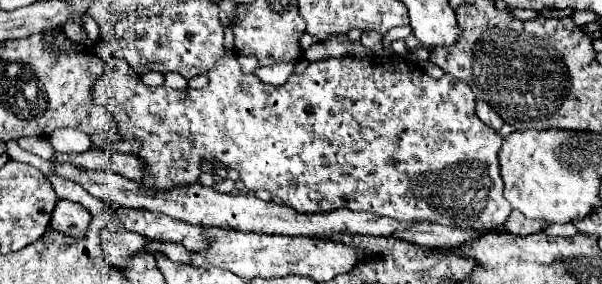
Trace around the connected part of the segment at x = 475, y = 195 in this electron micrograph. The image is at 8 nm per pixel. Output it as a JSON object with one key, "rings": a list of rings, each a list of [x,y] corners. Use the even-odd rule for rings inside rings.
{"rings":[[[221,56],[217,60],[215,68],[211,68],[211,72],[207,76],[209,76],[209,84],[199,90],[193,90],[193,88],[173,90],[167,86],[153,88],[153,86],[143,84],[141,76],[135,76],[135,70],[125,60],[113,58],[105,64],[103,78],[99,78],[95,82],[95,86],[91,88],[91,100],[95,104],[107,108],[113,122],[117,124],[117,132],[119,132],[121,140],[139,140],[141,142],[141,150],[137,156],[145,164],[143,180],[141,180],[143,188],[155,188],[157,192],[167,192],[167,190],[173,190],[175,186],[183,188],[183,186],[197,184],[199,176],[203,172],[201,170],[203,162],[219,162],[221,166],[225,166],[229,170],[237,170],[249,190],[267,190],[273,196],[279,196],[285,202],[285,206],[289,206],[297,212],[303,212],[303,214],[327,212],[327,210],[347,206],[349,210],[355,210],[355,212],[373,212],[379,216],[389,216],[399,222],[427,220],[433,224],[455,226],[461,230],[493,230],[493,228],[503,226],[503,222],[511,214],[511,204],[507,204],[507,200],[503,198],[503,182],[499,176],[499,160],[497,160],[499,144],[503,138],[495,130],[487,128],[475,116],[475,94],[471,92],[471,88],[467,88],[467,84],[463,84],[463,80],[455,80],[453,76],[443,76],[443,78],[435,80],[429,74],[425,74],[419,64],[415,64],[407,58],[389,60],[383,56],[381,58],[379,56],[365,56],[365,58],[343,56],[343,58],[317,60],[317,62],[311,62],[303,74],[293,74],[283,86],[271,86],[271,84],[261,82],[253,74],[241,72],[241,66],[235,56]],[[337,164],[347,164],[347,176]]]}

